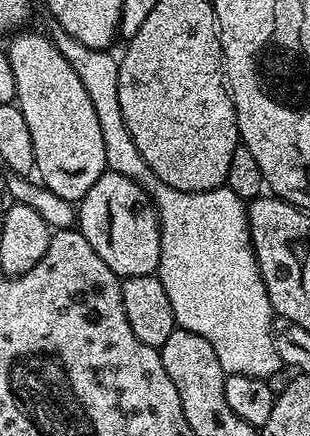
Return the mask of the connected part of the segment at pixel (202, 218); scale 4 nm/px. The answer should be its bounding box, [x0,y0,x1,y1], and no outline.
[47,18,283,381]

